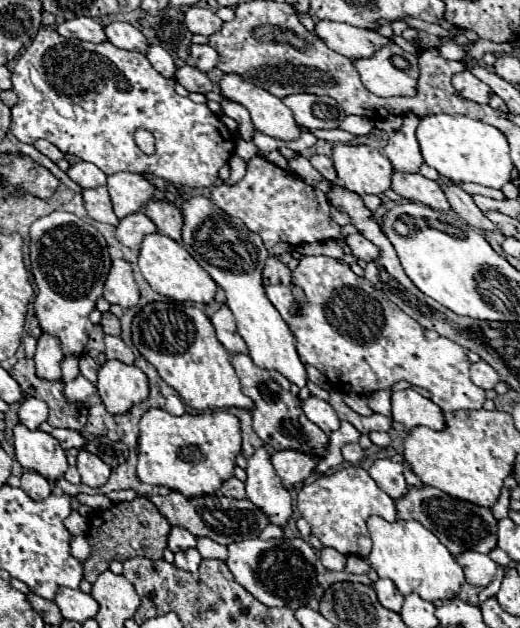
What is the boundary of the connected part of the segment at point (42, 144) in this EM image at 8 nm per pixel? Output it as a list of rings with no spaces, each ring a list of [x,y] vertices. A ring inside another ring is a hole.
[[[39,139],[39,141],[35,141],[35,147],[43,153],[43,155],[47,155],[51,161],[61,161],[63,157],[65,157],[65,153],[61,153],[53,143],[49,143],[49,141],[45,141],[45,139]]]

